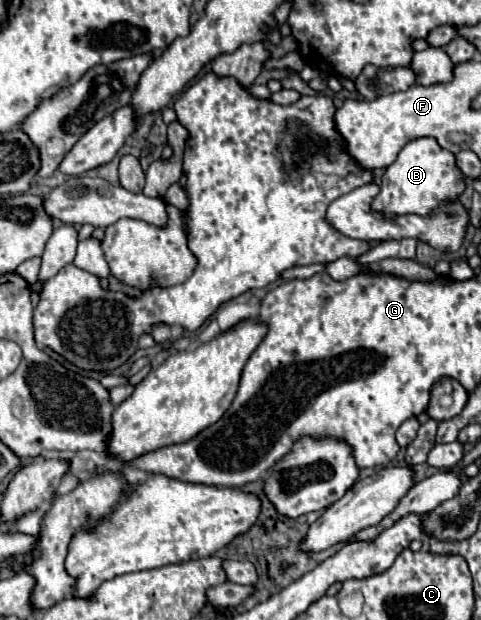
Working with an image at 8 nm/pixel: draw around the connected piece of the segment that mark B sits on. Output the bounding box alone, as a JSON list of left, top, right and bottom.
[373,138,465,214]

